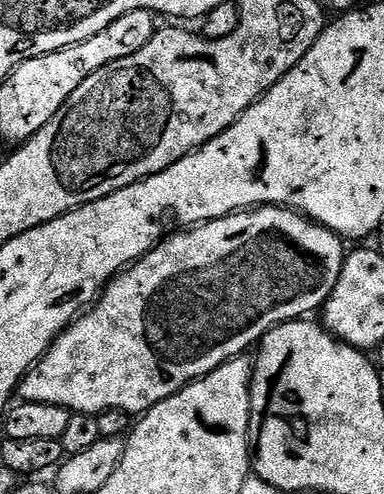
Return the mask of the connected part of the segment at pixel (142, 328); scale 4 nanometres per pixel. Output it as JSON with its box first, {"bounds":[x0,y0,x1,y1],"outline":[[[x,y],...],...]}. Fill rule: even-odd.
{"bounds":[20,205,347,415],"outline":[[[262,205],[256,209],[228,213],[226,217],[194,225],[184,231],[174,231],[159,242],[151,252],[139,258],[134,265],[121,270],[101,290],[101,296],[97,298],[95,304],[84,310],[77,320],[65,328],[65,332],[53,340],[53,346],[41,356],[41,360],[21,380],[20,400],[31,403],[55,403],[55,407],[63,407],[69,410],[70,414],[92,413],[96,415],[105,413],[109,409],[118,409],[130,415],[144,415],[163,399],[175,395],[184,385],[206,377],[225,361],[232,361],[233,358],[252,350],[270,329],[281,325],[284,321],[308,318],[316,309],[318,312],[331,295],[335,283],[339,283],[339,275],[343,271],[343,263],[347,256],[345,245],[346,242],[330,231],[326,225],[312,221],[304,213],[298,213],[296,209],[286,209],[279,205]]]}

